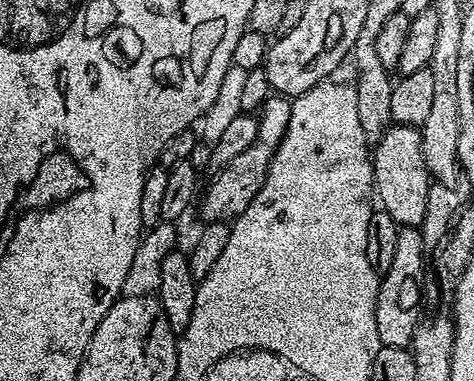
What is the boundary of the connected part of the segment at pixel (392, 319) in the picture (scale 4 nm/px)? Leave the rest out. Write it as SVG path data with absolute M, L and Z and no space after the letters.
M398 226L399 237L395 240L395 258L391 261L391 269L380 276L375 287L375 298L373 301L373 327L379 329L379 341L382 347L404 347L408 348L413 341L413 335L417 332L419 324L422 322L421 303L423 304L423 284L426 282L425 276L425 254L427 248L420 227Z

